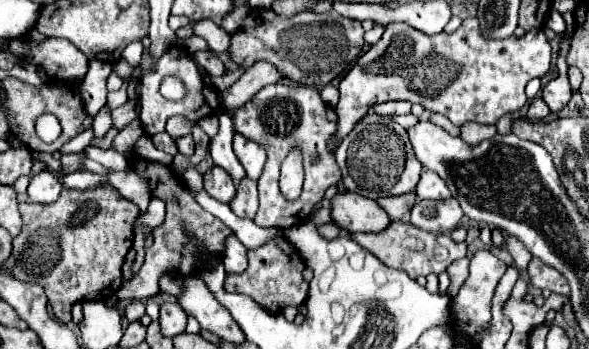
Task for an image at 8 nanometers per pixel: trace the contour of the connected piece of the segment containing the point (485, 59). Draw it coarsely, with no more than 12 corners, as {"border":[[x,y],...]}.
{"border":[[389,24],[339,84],[333,148],[407,100],[495,124],[547,74],[543,28],[487,38]]}

